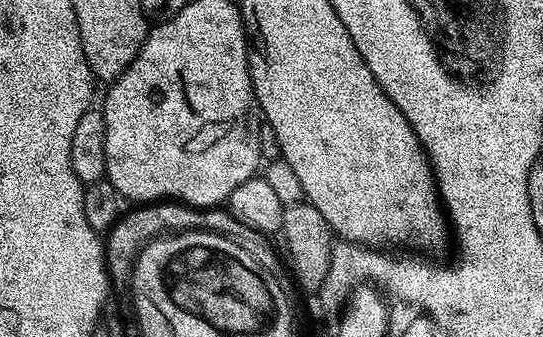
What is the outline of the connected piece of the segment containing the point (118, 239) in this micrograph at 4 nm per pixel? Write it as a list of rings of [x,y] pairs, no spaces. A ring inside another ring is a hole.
[[[145,202],[140,206],[124,213],[121,219],[109,229],[104,237],[105,245],[105,266],[109,269],[109,283],[114,289],[128,289],[131,284],[133,268],[137,265],[137,256],[147,247],[149,243],[166,234],[176,233],[178,230],[204,230],[215,232],[218,236],[225,236],[231,242],[243,246],[263,270],[267,270],[272,276],[281,278],[286,275],[287,268],[279,257],[273,253],[273,248],[268,244],[266,237],[262,233],[251,230],[251,226],[243,226],[228,210],[222,210],[214,206],[204,210],[194,208],[184,202]]]

